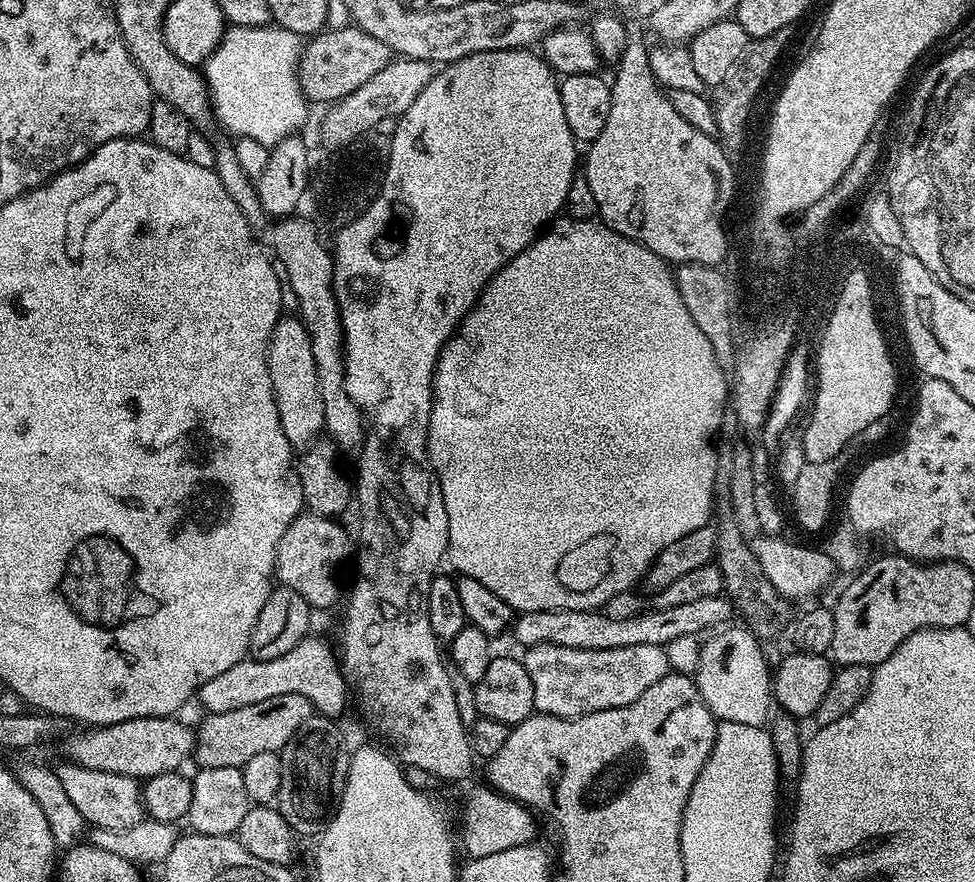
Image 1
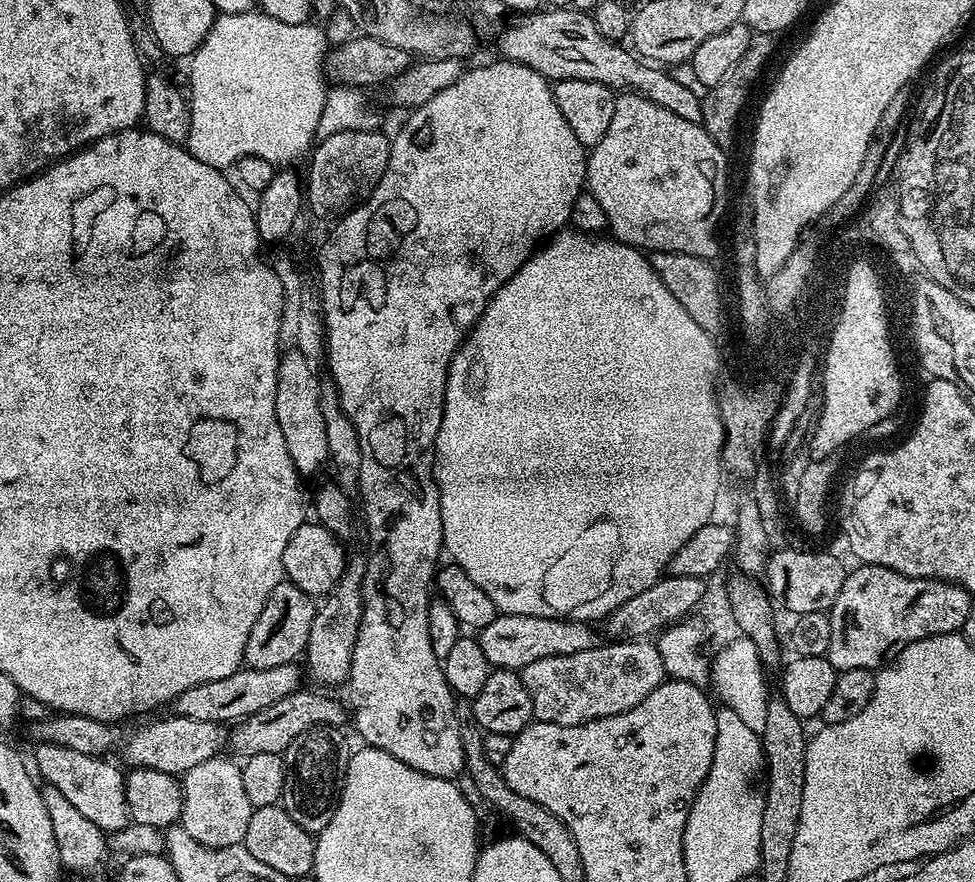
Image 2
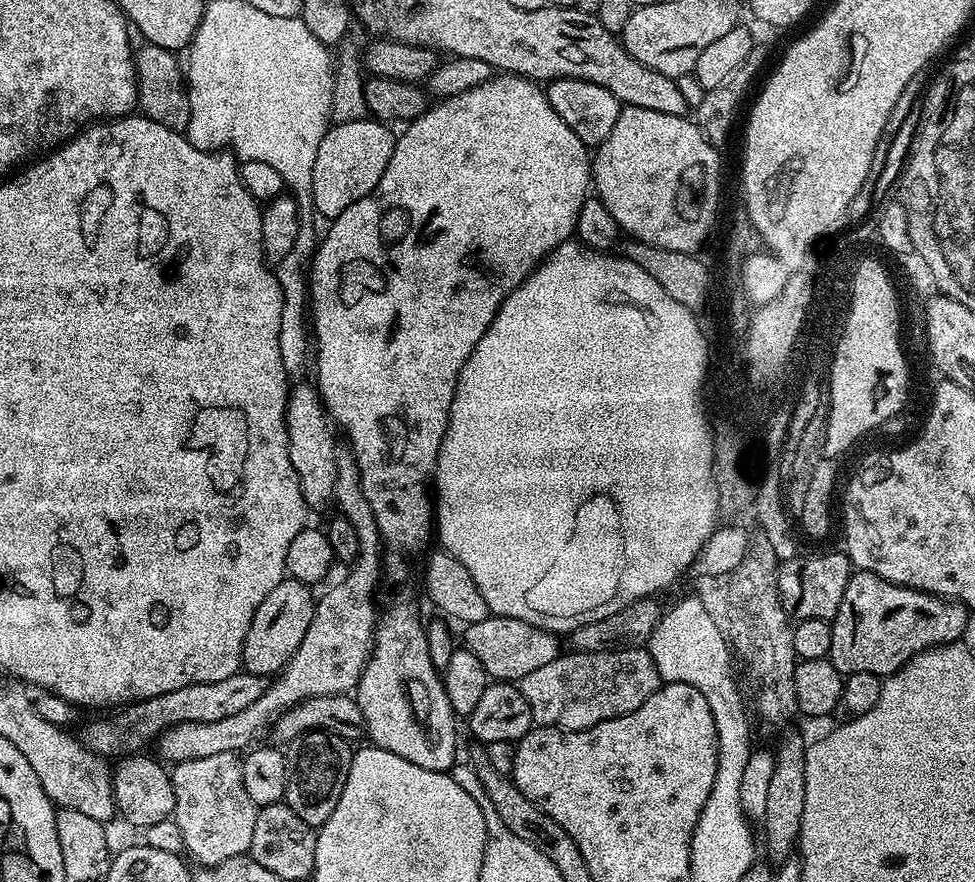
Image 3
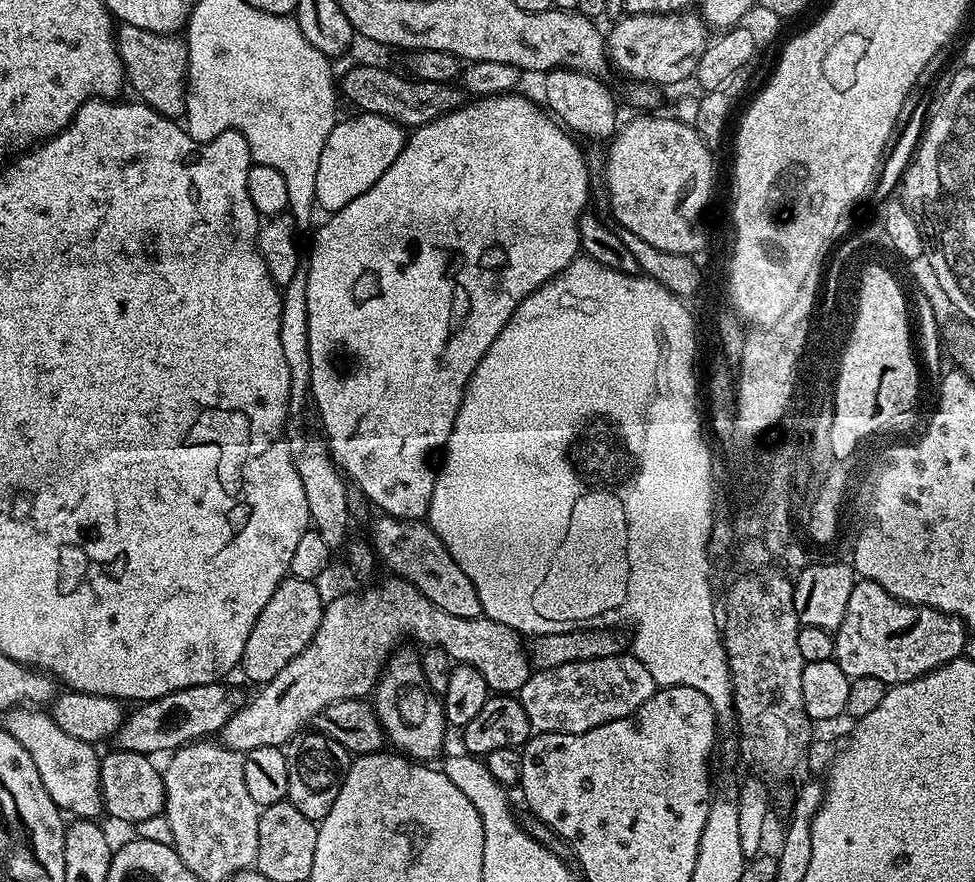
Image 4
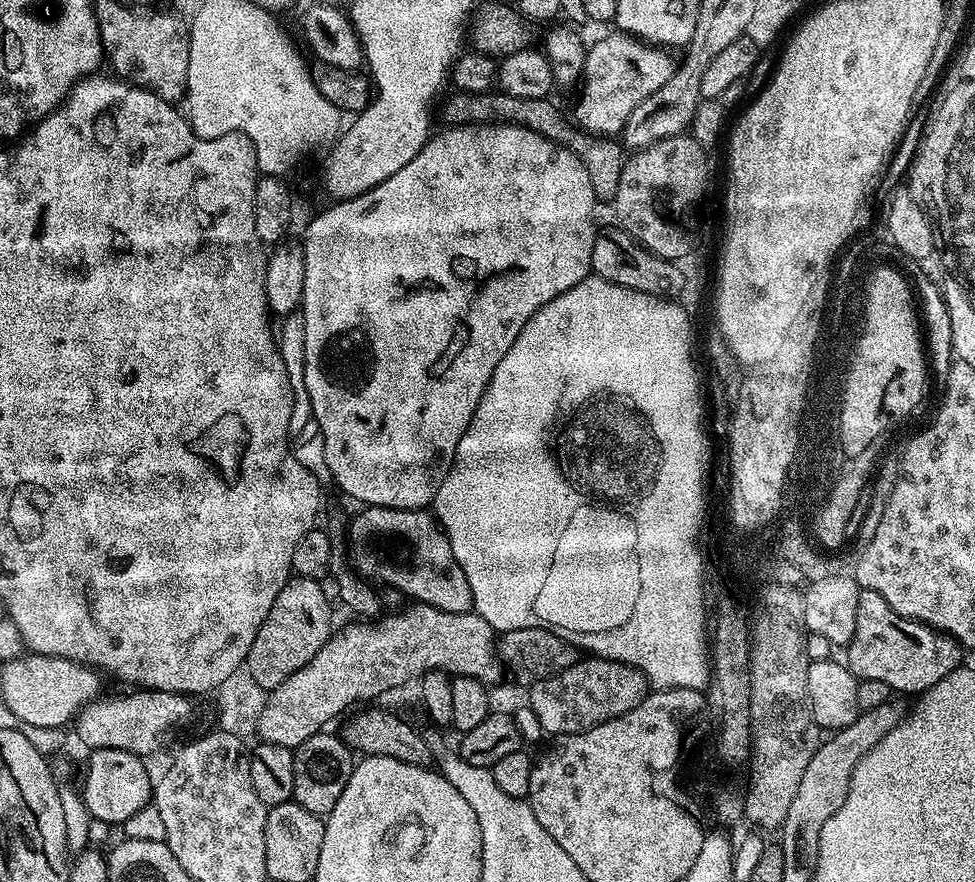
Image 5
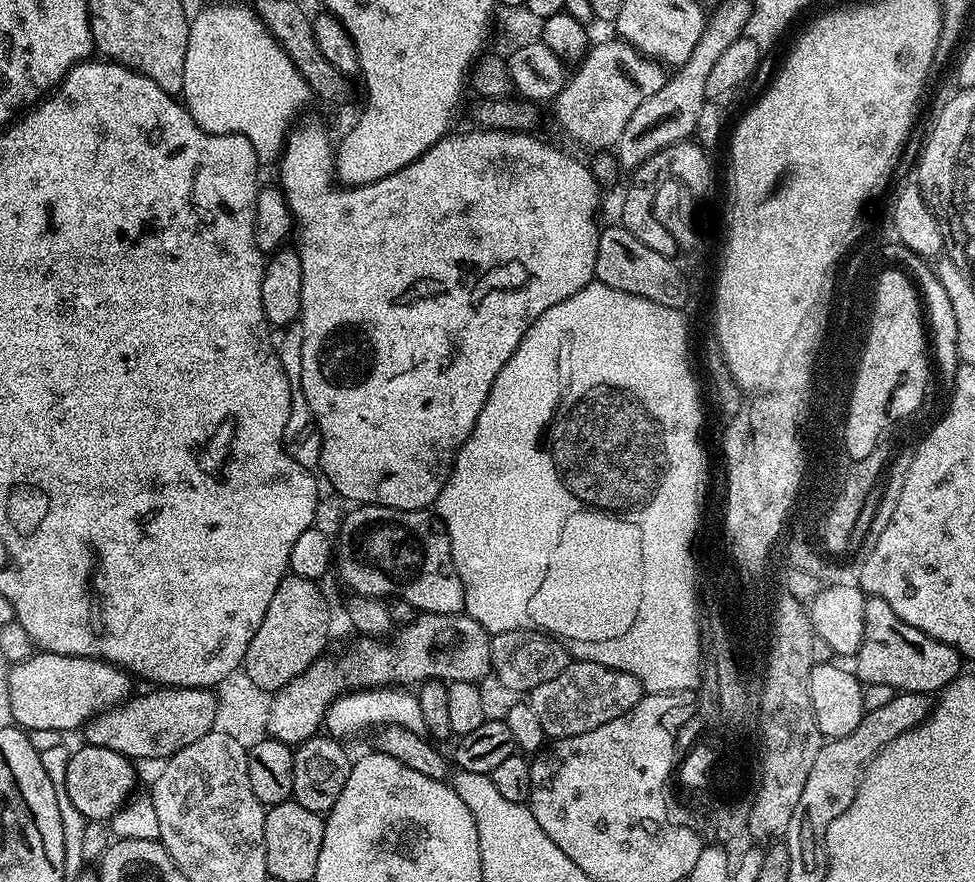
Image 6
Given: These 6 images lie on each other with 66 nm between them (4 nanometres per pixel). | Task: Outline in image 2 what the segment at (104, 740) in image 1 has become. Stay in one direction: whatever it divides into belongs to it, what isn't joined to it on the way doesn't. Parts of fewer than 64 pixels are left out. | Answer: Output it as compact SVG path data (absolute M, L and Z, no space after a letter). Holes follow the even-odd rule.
M169 714L165 720L152 720L142 725L128 741L125 739L124 756L132 768L162 770L162 774L180 778L185 772L194 770L194 766L221 755L229 738L229 729L223 724Z

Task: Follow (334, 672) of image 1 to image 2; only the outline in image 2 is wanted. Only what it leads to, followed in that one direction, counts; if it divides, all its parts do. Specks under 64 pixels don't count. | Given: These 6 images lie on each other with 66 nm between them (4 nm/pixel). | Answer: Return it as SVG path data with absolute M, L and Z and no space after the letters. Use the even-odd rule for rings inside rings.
M296 662L270 666L270 670L242 666L227 678L217 678L214 682L190 686L190 690L186 690L174 701L174 712L175 715L186 718L202 718L202 722L218 722L223 725L227 725L228 720L239 722L301 687L300 672L302 676L301 665Z

